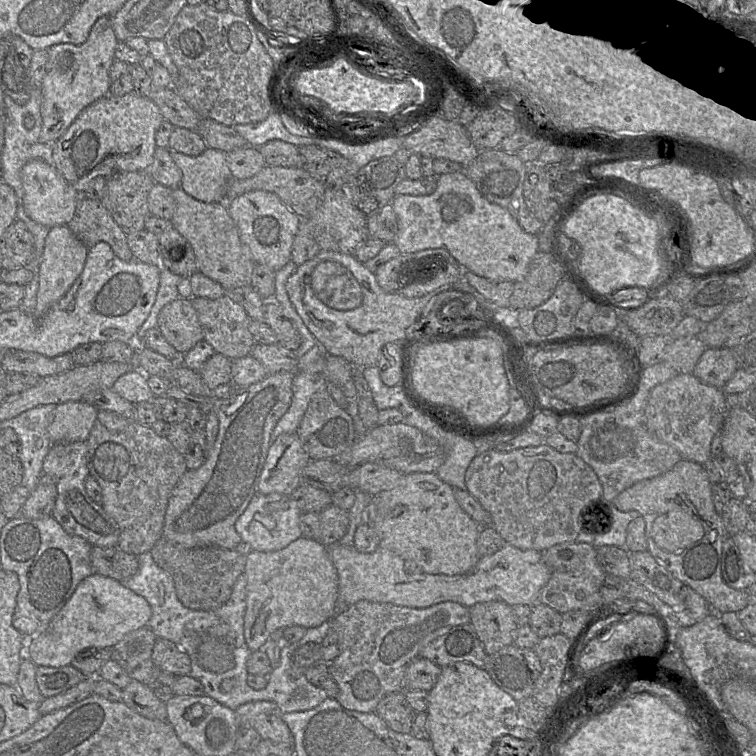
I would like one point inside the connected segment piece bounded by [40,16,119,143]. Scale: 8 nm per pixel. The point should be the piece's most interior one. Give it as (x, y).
(77, 75)

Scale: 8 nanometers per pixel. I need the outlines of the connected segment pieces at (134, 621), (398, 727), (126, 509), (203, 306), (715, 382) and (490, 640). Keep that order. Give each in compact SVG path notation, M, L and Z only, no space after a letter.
M98 573L83 579L74 593L55 615L48 628L28 638L26 656L38 667L63 667L71 665L73 659L82 651L90 648L112 648L121 641L126 634L147 626L152 615L152 609L147 600L125 587L120 581Z
M405 691L386 694L379 701L375 712L393 731L411 733L416 712L409 705Z
M96 420L86 443L89 475L95 478L102 489L102 508L115 520L120 530L118 548L134 555L149 552L162 537L169 497L188 470L184 454L176 450L167 437L157 435L152 427L136 421L130 421L125 430L115 432Z
M225 293L217 299L191 297L191 301L203 330L203 340L213 347L215 353L222 354L231 360L246 357L251 353L256 344L249 330L251 318L229 294Z
M706 348L692 374L704 384L722 389L738 370L730 348Z
M504 602L477 603L469 608L473 626L487 655L492 655L514 644L518 629L512 607Z

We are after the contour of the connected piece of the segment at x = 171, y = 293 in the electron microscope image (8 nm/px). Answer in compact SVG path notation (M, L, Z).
M160 267L160 282L156 301L148 318L142 324L136 335L136 345L142 345L142 340L148 330L157 327L158 316L162 308L179 297L178 284L183 277L171 272L166 267Z

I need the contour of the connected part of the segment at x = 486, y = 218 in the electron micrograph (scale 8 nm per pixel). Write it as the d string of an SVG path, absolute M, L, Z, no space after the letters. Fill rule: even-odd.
M463 170L442 174L437 177L437 188L429 195L395 195L390 202L398 218L398 232L393 238L393 243L398 247L401 254L410 254L425 249L443 248L458 261L463 270L469 270L478 276L493 281L511 281L516 282L524 278L528 271L528 265L534 255L538 252L537 236L525 232L516 219L509 211L495 203L486 200L476 188L473 181L464 173Z

